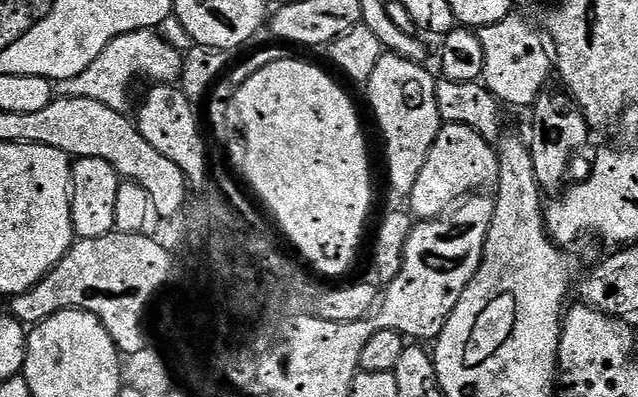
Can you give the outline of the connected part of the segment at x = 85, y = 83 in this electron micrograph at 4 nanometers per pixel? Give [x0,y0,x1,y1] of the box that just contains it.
[57,31,184,113]

